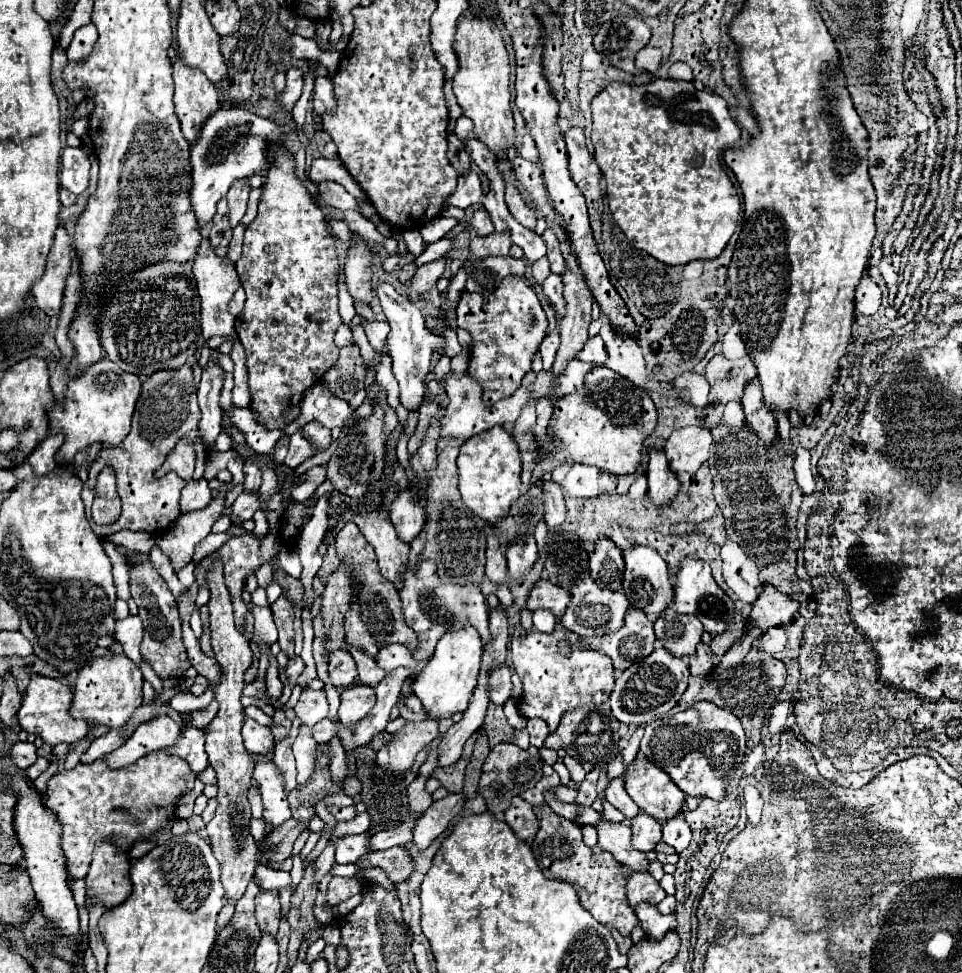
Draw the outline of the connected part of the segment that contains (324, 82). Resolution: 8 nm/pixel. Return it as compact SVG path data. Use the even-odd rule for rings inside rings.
M316 77L312 103L314 103L314 113L318 113L318 115L324 115L326 111L336 107L334 91L332 91L332 81L328 77Z

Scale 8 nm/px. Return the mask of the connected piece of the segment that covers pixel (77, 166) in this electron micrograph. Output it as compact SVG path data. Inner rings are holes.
M68 147L62 155L62 171L60 171L60 183L70 193L82 193L90 181L91 163L88 151L78 147Z

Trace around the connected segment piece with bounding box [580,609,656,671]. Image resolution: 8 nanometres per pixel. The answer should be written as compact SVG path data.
M632 609L624 617L624 625L608 635L580 637L582 649L604 653L612 659L614 669L624 671L632 663L648 657L654 651L654 627L646 613Z

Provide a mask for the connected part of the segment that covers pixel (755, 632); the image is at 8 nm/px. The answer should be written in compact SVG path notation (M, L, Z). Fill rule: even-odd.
M766 583L760 597L752 603L752 613L748 617L746 633L738 641L752 645L752 641L758 639L768 627L788 625L796 611L798 611L798 601L790 599L788 595L782 595L774 585Z

